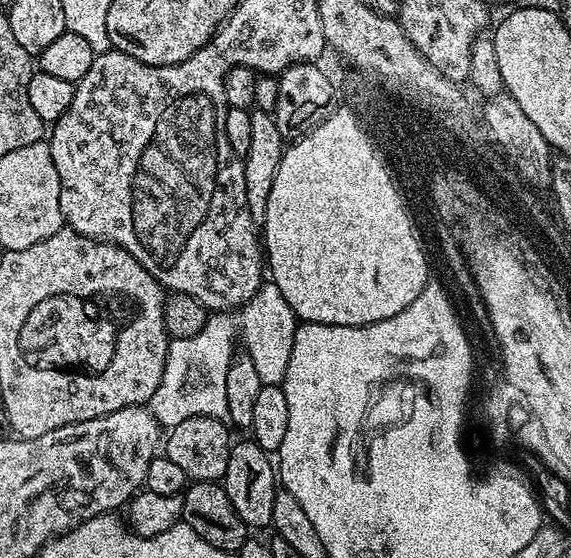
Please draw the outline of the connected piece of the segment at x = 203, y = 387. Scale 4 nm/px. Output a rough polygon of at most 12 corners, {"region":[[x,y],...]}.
{"region":[[238,313],[207,314],[171,339],[149,406],[171,424],[227,420]]}

